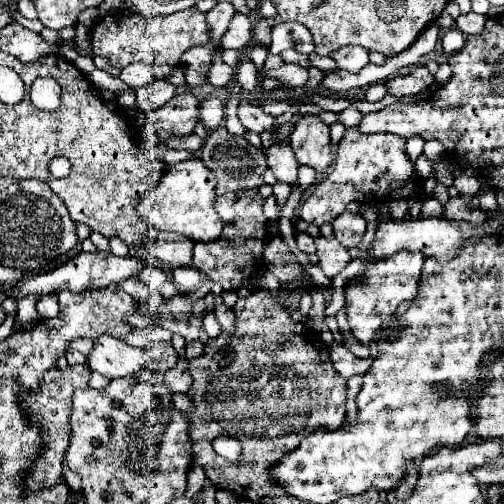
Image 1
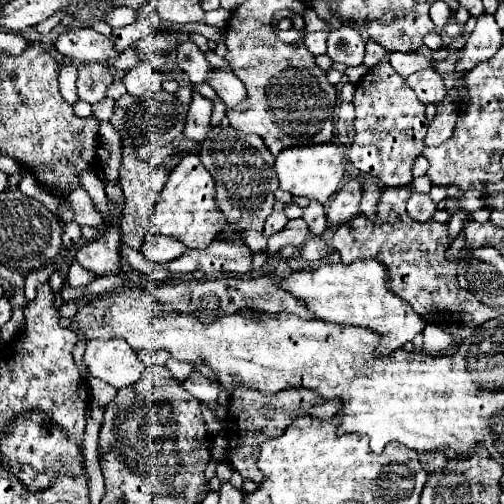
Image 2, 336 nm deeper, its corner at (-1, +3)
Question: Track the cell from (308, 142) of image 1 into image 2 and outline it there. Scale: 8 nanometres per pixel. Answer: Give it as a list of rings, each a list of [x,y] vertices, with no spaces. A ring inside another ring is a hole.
[[[326,143],[326,145],[306,145],[306,147],[294,147],[294,149],[284,149],[276,157],[274,165],[278,179],[280,179],[280,189],[288,191],[292,197],[308,197],[318,203],[326,203],[340,187],[344,179],[344,153],[338,145]]]

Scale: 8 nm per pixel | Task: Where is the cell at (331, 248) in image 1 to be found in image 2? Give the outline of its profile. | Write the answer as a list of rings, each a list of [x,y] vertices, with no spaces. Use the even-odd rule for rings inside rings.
[[[406,185],[406,189],[384,189],[382,199],[380,199],[380,211],[378,211],[378,219],[372,223],[370,219],[358,215],[354,217],[348,225],[340,225],[334,231],[334,247],[338,249],[338,253],[342,255],[342,263],[352,263],[356,259],[376,259],[380,261],[386,271],[388,271],[387,287],[398,297],[402,297],[404,301],[408,301],[416,313],[420,313],[422,317],[436,321],[436,323],[462,323],[468,327],[478,327],[484,321],[496,317],[496,309],[490,309],[486,305],[482,305],[476,297],[472,297],[470,307],[462,305],[462,299],[458,297],[458,283],[456,283],[456,263],[458,257],[448,259],[446,257],[446,249],[450,249],[452,239],[448,235],[448,225],[438,223],[438,221],[428,221],[428,223],[418,223],[414,221],[408,213],[406,213],[406,201],[410,197],[410,187]]]

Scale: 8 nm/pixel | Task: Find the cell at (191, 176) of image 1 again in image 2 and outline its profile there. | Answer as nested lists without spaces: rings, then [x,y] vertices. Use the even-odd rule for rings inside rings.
[[[194,153],[184,155],[180,163],[174,167],[174,171],[170,173],[158,197],[158,203],[152,215],[154,227],[158,229],[158,233],[174,237],[190,249],[204,249],[216,239],[224,221],[226,219],[222,217],[222,211],[216,205],[214,179],[210,177],[210,173],[206,173],[206,167],[202,165],[198,155]]]

